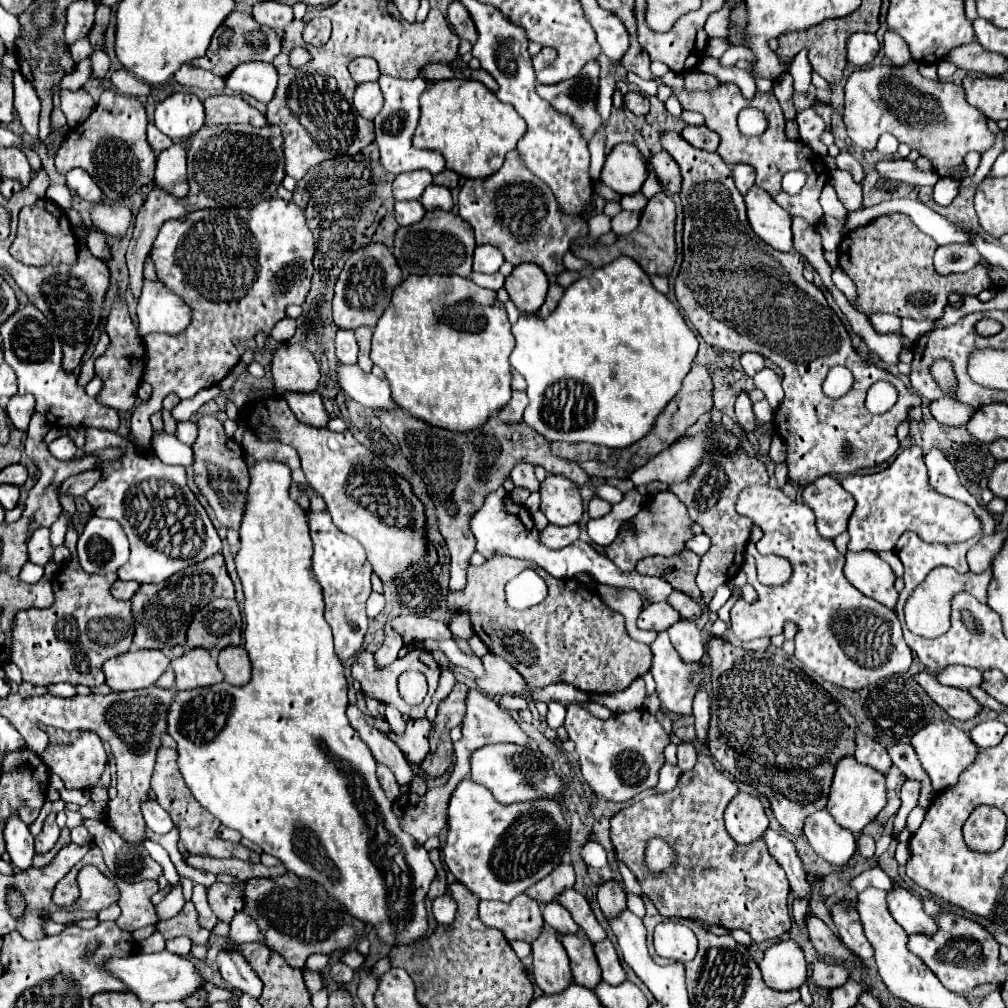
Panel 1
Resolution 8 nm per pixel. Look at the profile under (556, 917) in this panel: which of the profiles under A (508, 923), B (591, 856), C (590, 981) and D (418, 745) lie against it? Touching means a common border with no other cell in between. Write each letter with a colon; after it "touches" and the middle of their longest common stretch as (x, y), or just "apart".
A: touches (542, 915)
B: apart
C: touches (570, 933)
D: apart

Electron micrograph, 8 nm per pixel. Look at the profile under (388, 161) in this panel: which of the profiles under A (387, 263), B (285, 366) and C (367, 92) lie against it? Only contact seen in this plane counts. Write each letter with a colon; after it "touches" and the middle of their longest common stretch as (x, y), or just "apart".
A: apart
B: apart
C: touches (383, 100)

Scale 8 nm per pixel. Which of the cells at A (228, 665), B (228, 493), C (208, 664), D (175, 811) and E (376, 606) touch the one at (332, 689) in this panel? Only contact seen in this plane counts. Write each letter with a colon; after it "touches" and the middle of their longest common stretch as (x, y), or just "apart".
A: touches (250, 671)
B: touches (245, 498)
C: touches (199, 687)
D: touches (191, 792)
E: apart

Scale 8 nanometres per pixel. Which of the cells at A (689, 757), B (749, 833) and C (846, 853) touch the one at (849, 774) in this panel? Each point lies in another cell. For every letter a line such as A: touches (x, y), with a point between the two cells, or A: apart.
A: apart
B: apart
C: touches (839, 823)

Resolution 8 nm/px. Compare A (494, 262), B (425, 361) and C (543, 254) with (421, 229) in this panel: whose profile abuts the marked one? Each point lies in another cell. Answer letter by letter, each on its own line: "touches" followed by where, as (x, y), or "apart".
A: touches (472, 257)
B: touches (437, 275)
C: touches (471, 227)

